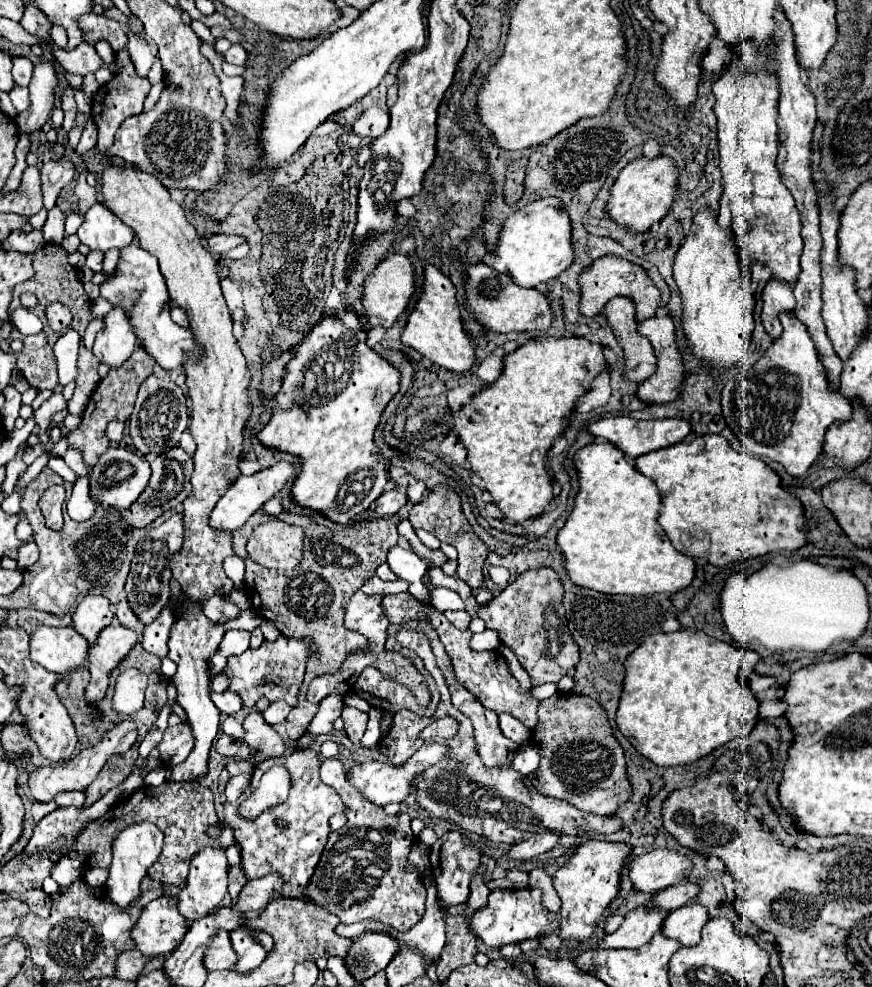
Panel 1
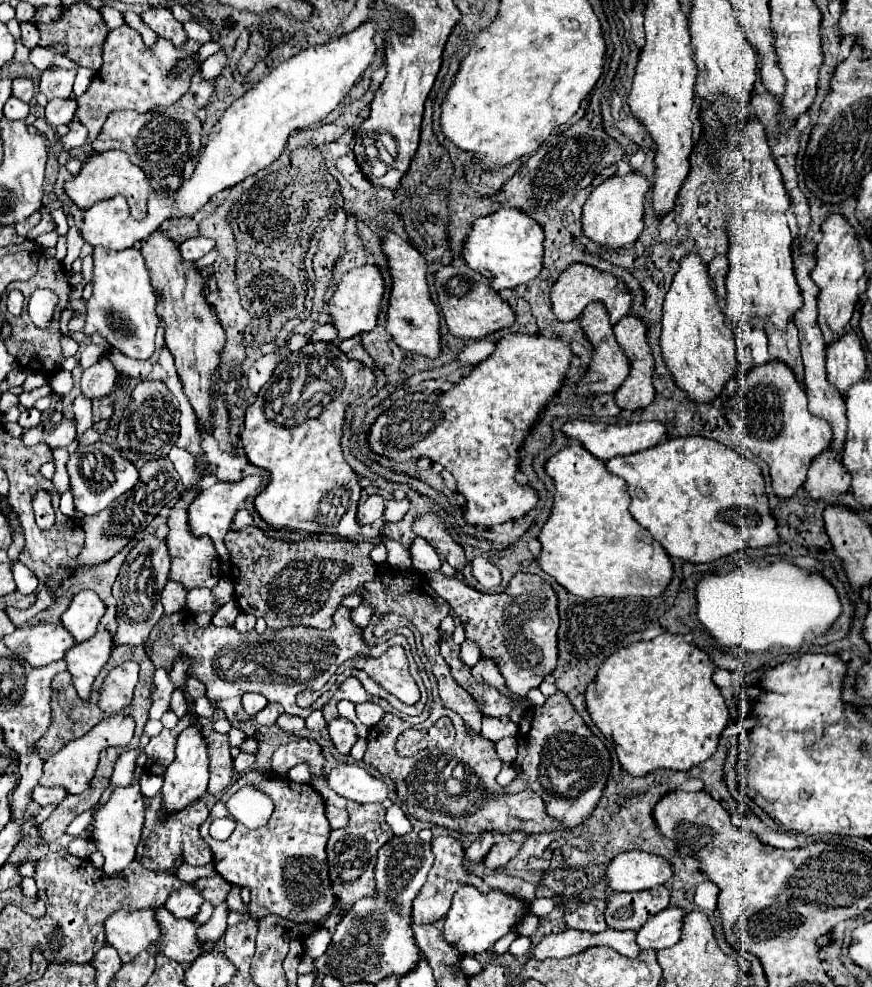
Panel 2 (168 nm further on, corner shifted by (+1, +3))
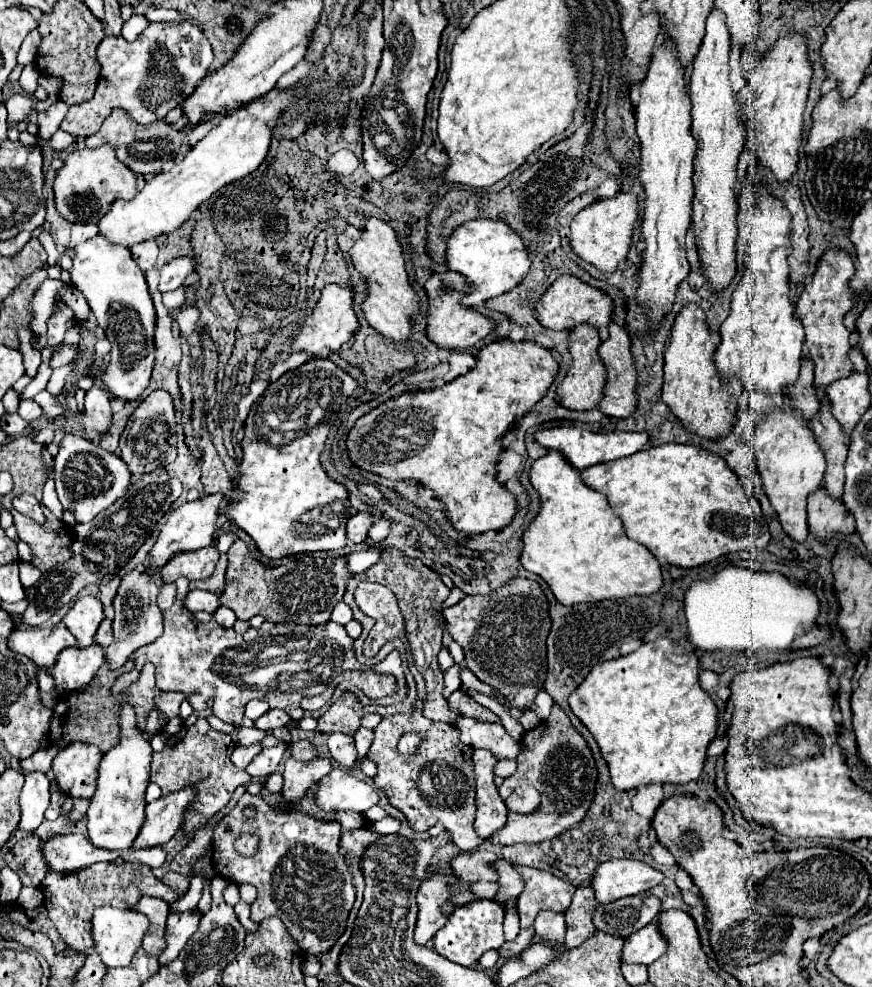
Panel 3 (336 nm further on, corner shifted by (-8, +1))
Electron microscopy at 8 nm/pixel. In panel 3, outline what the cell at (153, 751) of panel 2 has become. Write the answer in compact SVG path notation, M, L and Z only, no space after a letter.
M199 716L193 726L183 726L179 734L175 734L173 738L169 738L167 746L161 752L153 754L151 780L161 786L163 794L179 790L179 788L183 788L189 782L193 782L197 786L197 790L199 790L199 798L189 808L185 824L183 824L185 830L187 830L187 834L191 834L207 818L211 818L213 814L217 814L219 810L223 810L227 806L227 802L231 800L233 792L239 786L251 782L251 776L243 768L237 768L231 762L233 748L235 748L235 744L233 744L233 740L231 740L229 734L213 730L209 726L209 722L203 716Z

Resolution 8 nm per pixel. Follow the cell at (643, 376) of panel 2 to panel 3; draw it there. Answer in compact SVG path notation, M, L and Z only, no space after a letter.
M611 324L609 326L609 340L601 344L599 348L599 356L603 358L603 364L607 366L609 372L609 380L607 380L607 388L605 388L605 396L599 404L599 410L607 416L615 416L615 418L629 418L635 412L635 402L637 398L637 370L635 370L635 356L631 354L631 336L627 334L625 326L619 324Z

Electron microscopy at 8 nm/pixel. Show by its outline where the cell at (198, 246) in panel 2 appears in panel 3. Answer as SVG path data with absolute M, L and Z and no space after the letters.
M179 256L165 264L161 268L161 280L159 280L159 292L177 290L185 278L195 272L195 256Z

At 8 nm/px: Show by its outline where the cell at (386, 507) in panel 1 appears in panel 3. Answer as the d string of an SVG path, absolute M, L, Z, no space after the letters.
M357 512L347 522L347 538L351 542L363 542L367 536L367 530L373 526L375 514L373 512Z

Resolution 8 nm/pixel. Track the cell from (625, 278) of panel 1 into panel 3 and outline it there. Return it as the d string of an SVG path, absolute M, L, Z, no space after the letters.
M559 276L553 286L541 296L541 300L535 304L537 308L537 320L551 330L571 330L573 326L581 324L581 322L589 322L593 326L597 326L601 340L607 340L609 334L609 324L613 318L613 298L595 288L585 284L583 280L575 278L575 276Z

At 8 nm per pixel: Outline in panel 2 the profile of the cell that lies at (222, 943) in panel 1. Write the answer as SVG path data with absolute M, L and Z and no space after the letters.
M158 908L156 922L162 928L160 938L154 942L156 954L162 954L170 960L178 960L180 964L192 964L194 958L202 954L202 946L196 940L196 922L190 920L174 920L166 908Z

